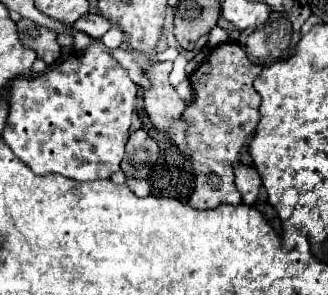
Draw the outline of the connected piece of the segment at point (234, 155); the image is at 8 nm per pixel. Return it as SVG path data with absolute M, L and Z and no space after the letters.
M223 43L207 55L207 59L193 71L191 87L195 101L187 105L181 121L187 125L185 141L191 153L195 187L189 205L195 209L217 209L219 205L239 205L241 193L233 177L241 161L241 149L249 143L259 123L261 97L253 89L261 67L253 65L247 53L237 43Z

